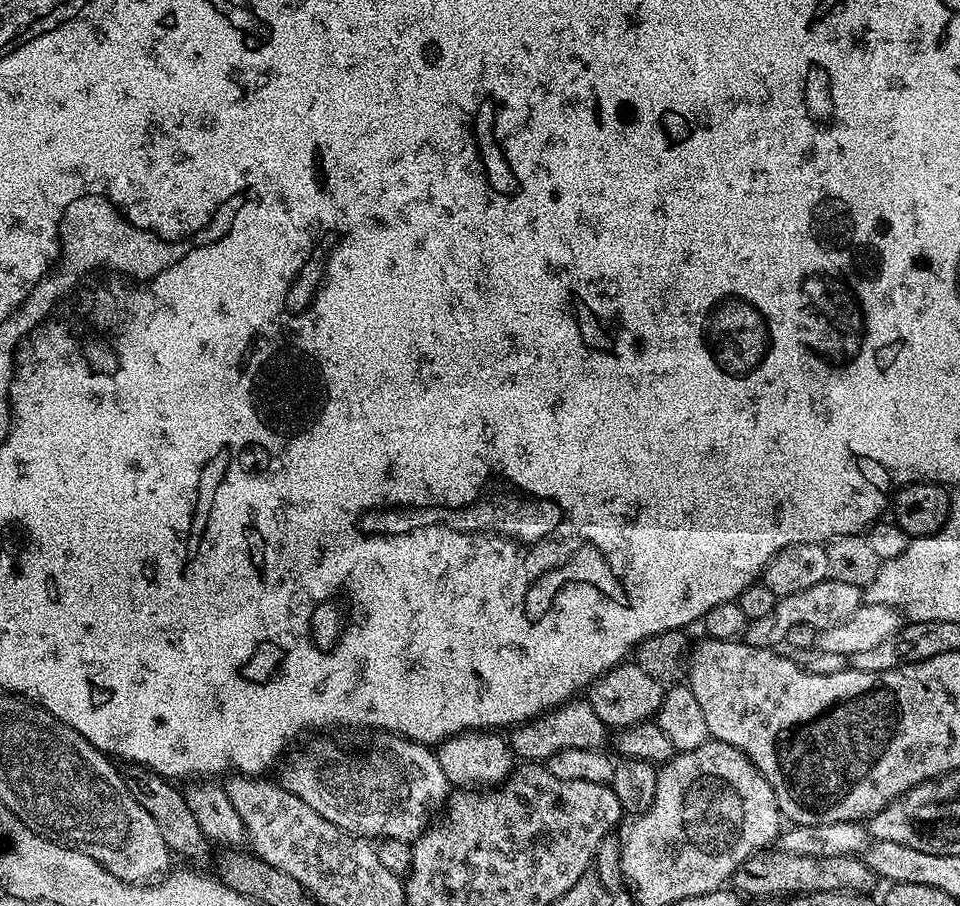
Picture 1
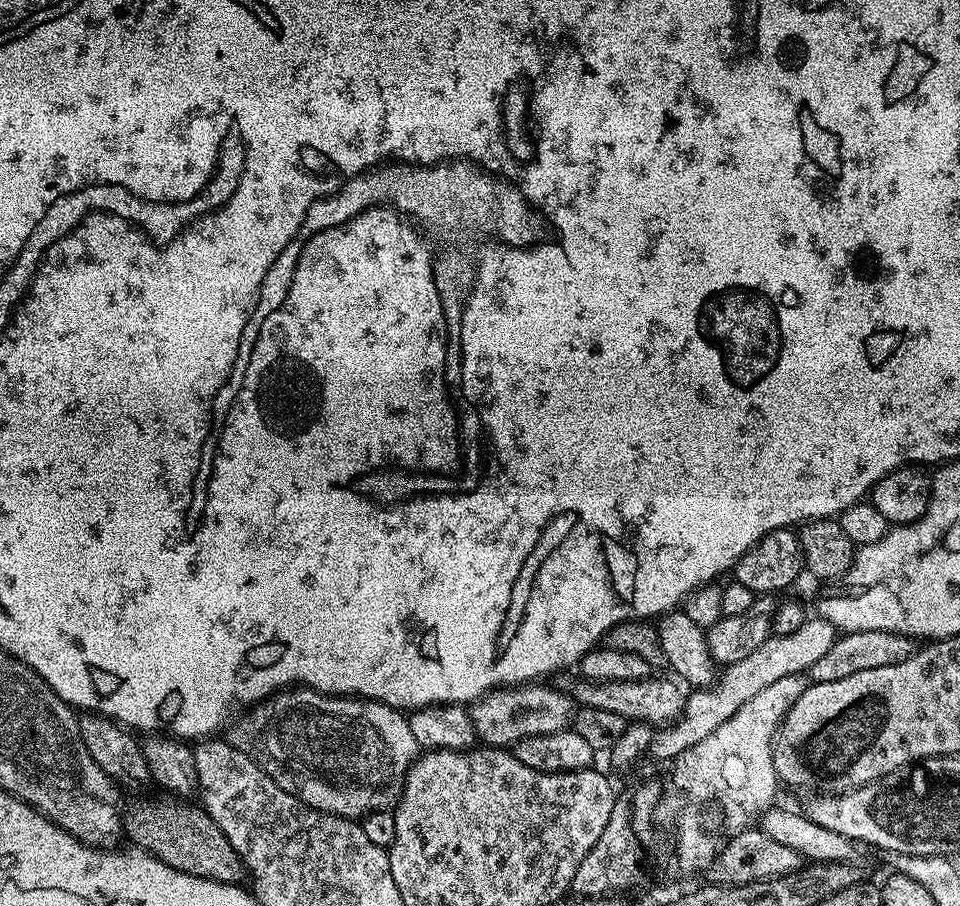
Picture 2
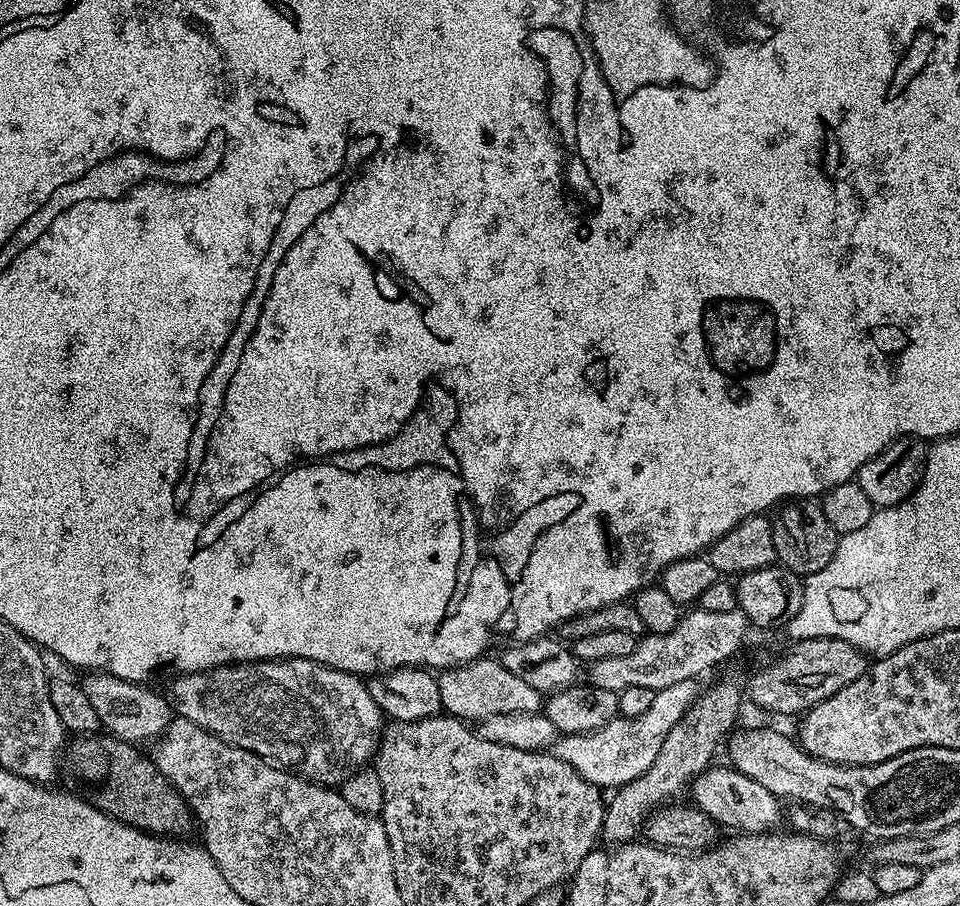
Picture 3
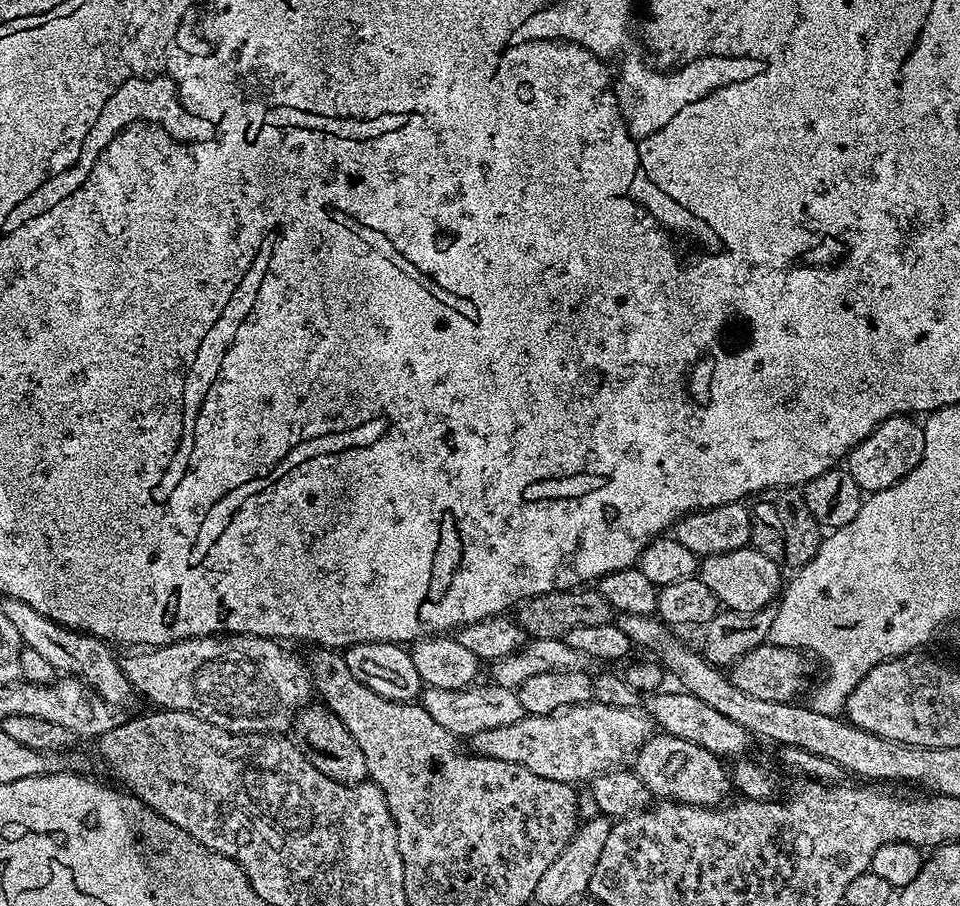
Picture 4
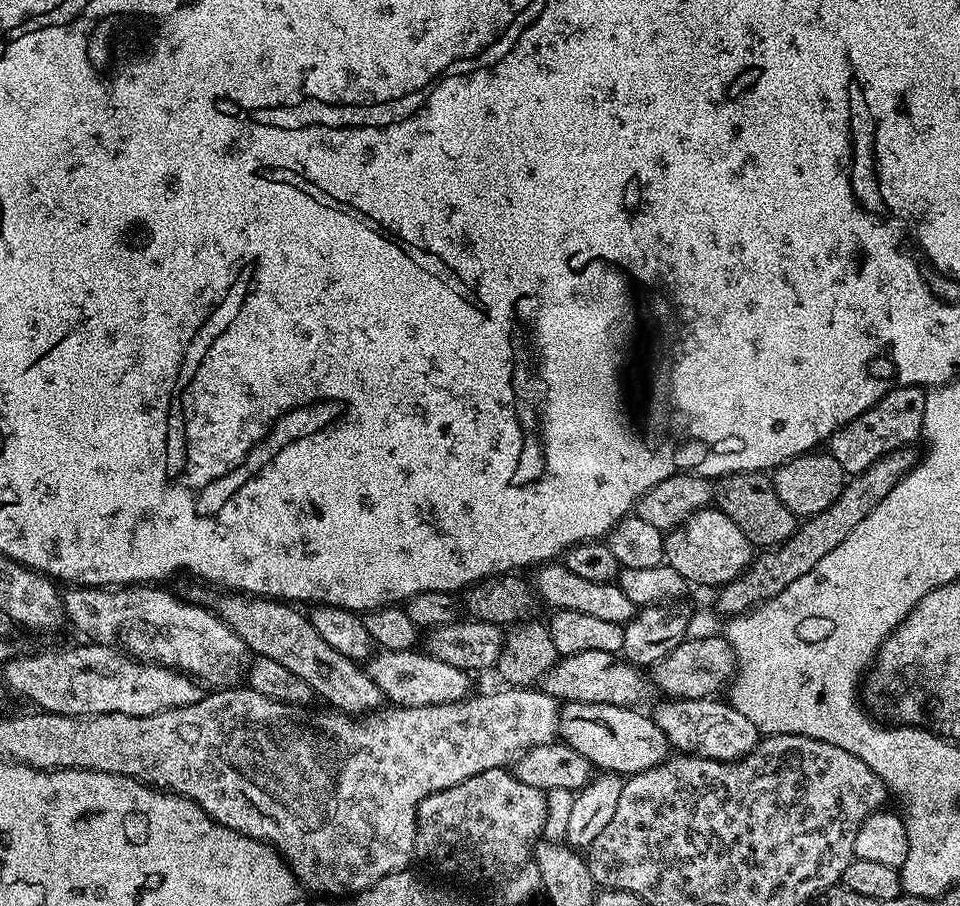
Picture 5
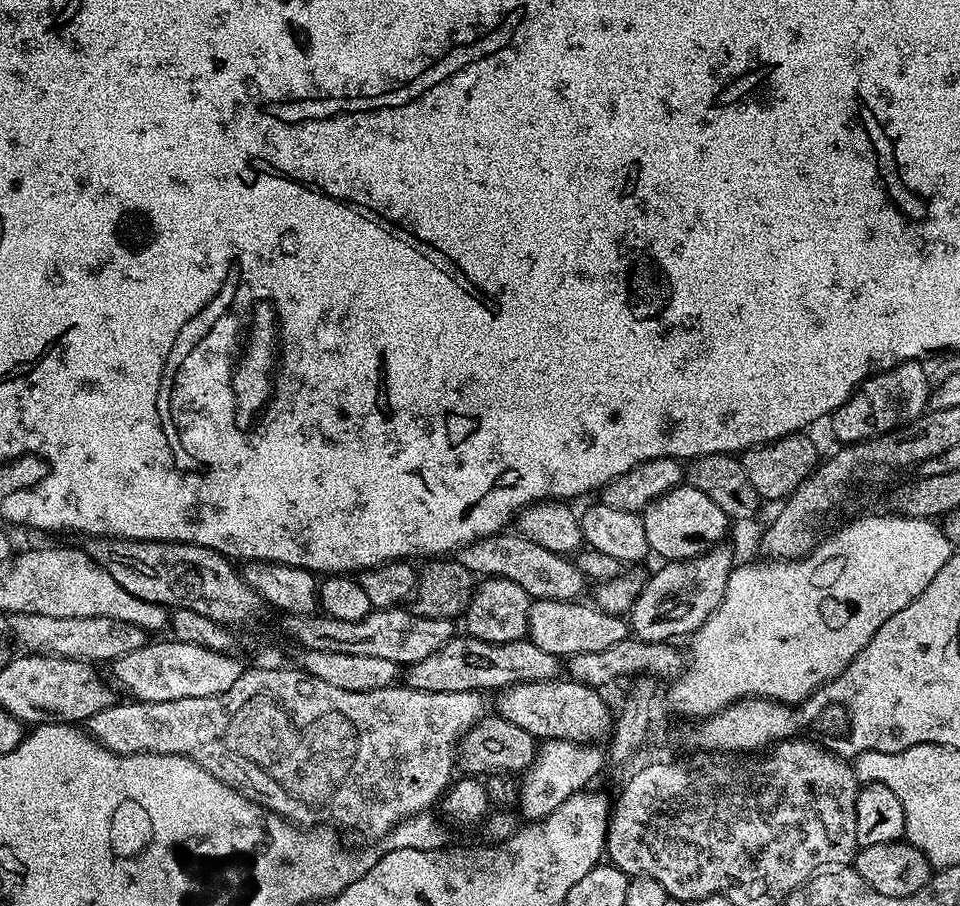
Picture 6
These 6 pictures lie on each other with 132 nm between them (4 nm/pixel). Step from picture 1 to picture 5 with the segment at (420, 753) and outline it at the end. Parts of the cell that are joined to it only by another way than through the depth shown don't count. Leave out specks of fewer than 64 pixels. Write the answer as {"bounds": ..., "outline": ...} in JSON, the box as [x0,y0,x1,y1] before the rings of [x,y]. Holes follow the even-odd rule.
{"bounds":[62,586,250,690],"outline":[[[72,586],[67,589],[68,593],[64,592],[62,596],[62,607],[64,615],[69,625],[73,624],[78,631],[81,632],[81,637],[87,638],[94,644],[106,644],[110,648],[119,648],[122,652],[127,652],[129,656],[151,662],[154,664],[162,664],[166,668],[174,668],[177,672],[186,672],[194,680],[200,681],[201,685],[207,686],[212,690],[221,688],[237,687],[245,679],[246,669],[250,664],[250,653],[246,642],[242,642],[242,638],[238,638],[238,634],[234,634],[234,630],[230,630],[230,626],[226,626],[226,622],[222,622],[215,611],[204,608],[199,608],[196,604],[187,604],[184,600],[179,600],[176,596],[171,596],[168,592],[163,592],[163,587],[160,586]]]}

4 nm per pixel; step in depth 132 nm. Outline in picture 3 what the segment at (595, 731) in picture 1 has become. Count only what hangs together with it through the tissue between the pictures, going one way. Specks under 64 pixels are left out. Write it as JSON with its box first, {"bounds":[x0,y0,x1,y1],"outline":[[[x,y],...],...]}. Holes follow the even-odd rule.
{"bounds":[438,658,542,722],"outline":[[[481,658],[469,664],[458,664],[455,668],[446,668],[439,673],[438,690],[442,694],[441,709],[447,715],[465,722],[479,722],[494,718],[500,714],[518,714],[519,712],[539,713],[542,708],[542,694],[534,686],[526,686],[522,678],[510,674],[499,659]]]}

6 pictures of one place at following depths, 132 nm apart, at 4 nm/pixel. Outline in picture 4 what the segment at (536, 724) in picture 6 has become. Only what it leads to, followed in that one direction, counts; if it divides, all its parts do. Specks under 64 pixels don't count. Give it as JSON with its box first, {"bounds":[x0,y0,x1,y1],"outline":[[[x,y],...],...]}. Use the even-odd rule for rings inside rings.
{"bounds":[634,734,730,806],"outline":[[[653,734],[636,749],[634,771],[642,778],[653,797],[665,800],[679,800],[686,804],[716,806],[730,791],[730,772],[724,769],[725,761],[710,750],[699,748],[686,738],[667,734]]]}

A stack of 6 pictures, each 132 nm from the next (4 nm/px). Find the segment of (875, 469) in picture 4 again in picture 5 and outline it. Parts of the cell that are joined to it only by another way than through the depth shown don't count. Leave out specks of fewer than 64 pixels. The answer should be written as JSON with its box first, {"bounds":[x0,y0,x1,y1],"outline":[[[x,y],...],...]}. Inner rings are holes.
{"bounds":[826,386,926,477],"outline":[[[902,386],[890,390],[870,410],[858,414],[854,422],[842,426],[826,442],[826,451],[842,466],[842,470],[854,477],[865,472],[878,458],[890,454],[899,448],[915,445],[921,439],[926,414],[925,389],[914,386]]]}

